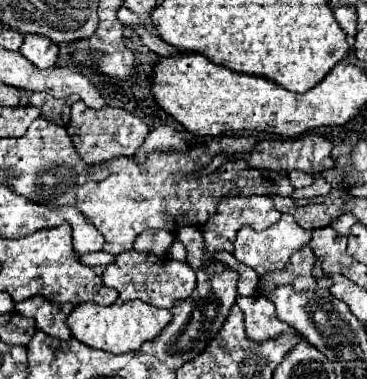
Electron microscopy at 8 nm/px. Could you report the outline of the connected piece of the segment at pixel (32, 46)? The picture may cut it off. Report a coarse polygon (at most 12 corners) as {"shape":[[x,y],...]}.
{"shape":[[38,34],[24,38],[20,54],[38,68],[56,64],[58,44]]}

